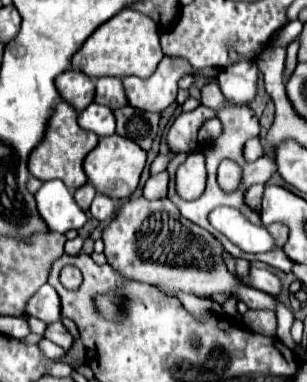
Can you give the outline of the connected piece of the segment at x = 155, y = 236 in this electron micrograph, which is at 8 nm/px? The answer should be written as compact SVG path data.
M169 198L129 200L117 214L117 218L103 230L105 256L107 262L123 276L151 286L161 288L165 294L173 296L177 290L195 294L195 296L217 296L229 294L243 300L249 308L273 310L277 308L277 298L259 292L255 288L241 286L237 278L225 268L221 258L221 244L201 226L187 222L177 206Z

